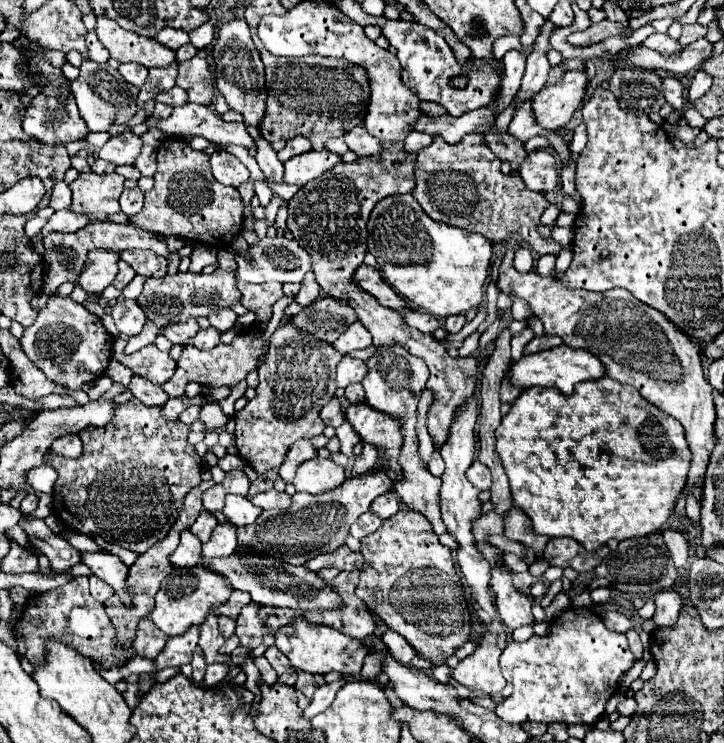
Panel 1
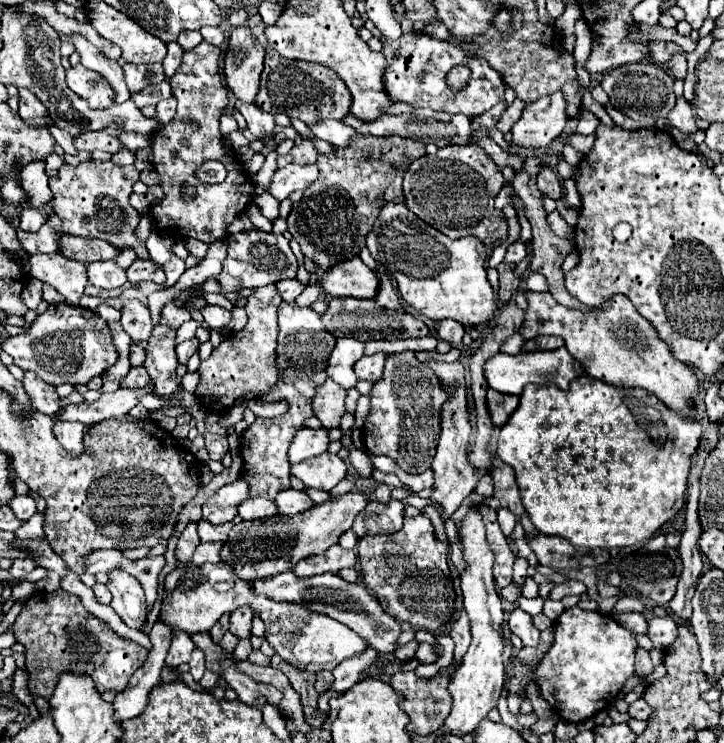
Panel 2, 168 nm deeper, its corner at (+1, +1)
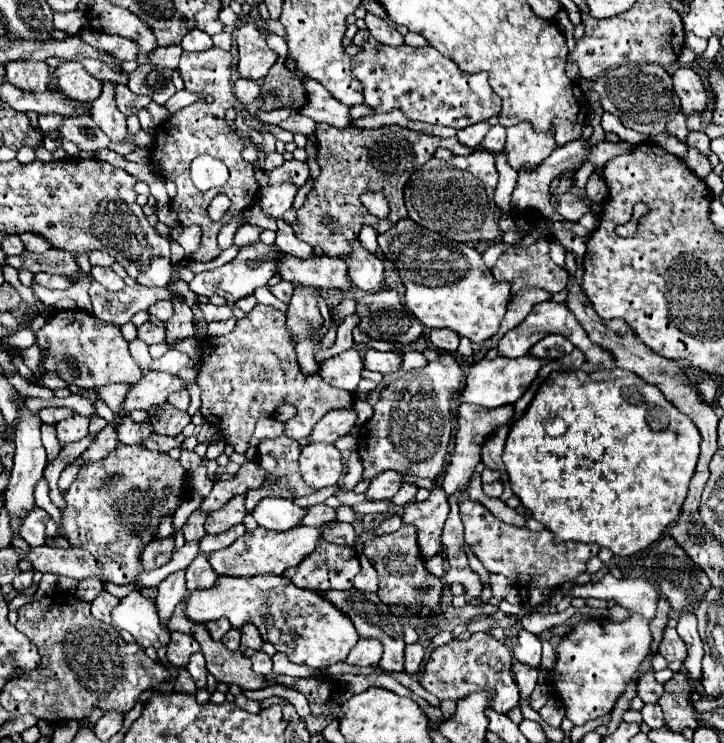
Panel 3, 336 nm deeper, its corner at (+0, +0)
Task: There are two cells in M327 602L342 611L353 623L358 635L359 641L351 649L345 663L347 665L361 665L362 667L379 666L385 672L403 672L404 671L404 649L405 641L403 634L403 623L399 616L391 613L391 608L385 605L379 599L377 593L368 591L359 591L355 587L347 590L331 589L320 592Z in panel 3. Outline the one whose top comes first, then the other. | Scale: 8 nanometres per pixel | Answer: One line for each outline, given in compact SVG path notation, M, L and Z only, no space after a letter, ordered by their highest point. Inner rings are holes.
M355 587L347 590L331 589L325 592L320 592L327 602L332 603L332 606L342 611L353 623L359 638L375 639L382 643L384 648L383 656L380 659L379 667L385 672L403 672L404 671L404 649L405 641L403 634L403 623L399 616L391 613L391 608L385 605L379 599L377 593L368 591L359 591Z
M359 638L344 661L347 665L352 666L357 664L362 667L378 666L383 653L384 648L380 641Z

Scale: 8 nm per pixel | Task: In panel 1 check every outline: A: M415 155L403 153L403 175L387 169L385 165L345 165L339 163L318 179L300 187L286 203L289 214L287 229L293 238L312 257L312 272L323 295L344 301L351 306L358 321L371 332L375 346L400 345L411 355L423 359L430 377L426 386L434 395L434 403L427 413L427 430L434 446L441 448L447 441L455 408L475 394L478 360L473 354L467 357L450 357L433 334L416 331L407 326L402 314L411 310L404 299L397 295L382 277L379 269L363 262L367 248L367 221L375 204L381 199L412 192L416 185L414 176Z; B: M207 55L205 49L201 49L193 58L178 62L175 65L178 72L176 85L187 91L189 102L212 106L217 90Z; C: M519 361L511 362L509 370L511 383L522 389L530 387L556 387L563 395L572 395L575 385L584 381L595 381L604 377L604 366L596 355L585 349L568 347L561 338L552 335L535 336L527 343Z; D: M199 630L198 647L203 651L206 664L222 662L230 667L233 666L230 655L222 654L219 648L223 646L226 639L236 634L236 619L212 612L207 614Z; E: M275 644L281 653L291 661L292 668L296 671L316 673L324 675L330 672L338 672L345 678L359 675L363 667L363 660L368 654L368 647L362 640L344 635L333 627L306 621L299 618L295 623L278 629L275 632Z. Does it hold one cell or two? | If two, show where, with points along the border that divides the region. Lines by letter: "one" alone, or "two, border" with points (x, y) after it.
A: two, border (363, 264), (355, 269), (353, 281), (385, 306), (401, 314)
B: one
C: two, border (562, 344), (553, 348), (524, 354)
D: two, border (218, 614), (218, 631), (225, 640)
E: one

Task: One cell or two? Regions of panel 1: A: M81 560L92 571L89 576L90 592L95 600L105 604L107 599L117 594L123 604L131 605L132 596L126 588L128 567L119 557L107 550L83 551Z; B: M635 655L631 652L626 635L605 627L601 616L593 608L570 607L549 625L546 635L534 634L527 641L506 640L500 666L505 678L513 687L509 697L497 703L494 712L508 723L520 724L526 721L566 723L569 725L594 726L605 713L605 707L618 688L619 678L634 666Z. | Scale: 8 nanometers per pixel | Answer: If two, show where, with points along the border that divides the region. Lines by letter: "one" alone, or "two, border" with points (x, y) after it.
A: two, border (92, 575), (94, 574), (106, 582), (114, 593)
B: one

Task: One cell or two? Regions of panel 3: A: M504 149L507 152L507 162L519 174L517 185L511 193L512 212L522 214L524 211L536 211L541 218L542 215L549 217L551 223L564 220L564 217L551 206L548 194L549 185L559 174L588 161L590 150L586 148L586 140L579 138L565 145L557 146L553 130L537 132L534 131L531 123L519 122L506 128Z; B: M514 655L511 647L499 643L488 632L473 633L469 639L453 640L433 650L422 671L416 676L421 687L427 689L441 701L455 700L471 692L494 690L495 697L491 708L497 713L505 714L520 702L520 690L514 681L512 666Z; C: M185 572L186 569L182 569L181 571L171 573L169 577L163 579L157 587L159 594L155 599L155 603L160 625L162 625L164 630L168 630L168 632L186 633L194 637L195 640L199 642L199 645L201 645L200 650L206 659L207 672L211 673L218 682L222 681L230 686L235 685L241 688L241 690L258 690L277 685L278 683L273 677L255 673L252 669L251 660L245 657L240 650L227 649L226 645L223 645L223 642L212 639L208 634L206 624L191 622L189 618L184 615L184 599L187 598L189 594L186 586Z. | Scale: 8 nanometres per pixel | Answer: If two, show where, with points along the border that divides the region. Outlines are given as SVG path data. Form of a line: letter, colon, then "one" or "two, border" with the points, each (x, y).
A: two, border (557, 146), (533, 167), (520, 167), (517, 170)
B: one
C: two, border (183, 602), (172, 611), (171, 617), (166, 622), (168, 629)

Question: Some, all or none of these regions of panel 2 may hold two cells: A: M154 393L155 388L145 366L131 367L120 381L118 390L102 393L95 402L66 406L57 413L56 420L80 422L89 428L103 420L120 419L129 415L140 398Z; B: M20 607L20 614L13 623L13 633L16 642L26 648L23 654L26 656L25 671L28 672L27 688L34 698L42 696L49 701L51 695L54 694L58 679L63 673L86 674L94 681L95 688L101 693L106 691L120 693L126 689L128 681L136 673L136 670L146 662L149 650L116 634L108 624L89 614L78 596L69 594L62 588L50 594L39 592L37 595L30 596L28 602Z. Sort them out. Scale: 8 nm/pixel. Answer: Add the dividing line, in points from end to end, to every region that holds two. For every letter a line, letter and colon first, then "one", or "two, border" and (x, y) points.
A: two, border (151, 383), (148, 383), (143, 388), (120, 387)
B: one

